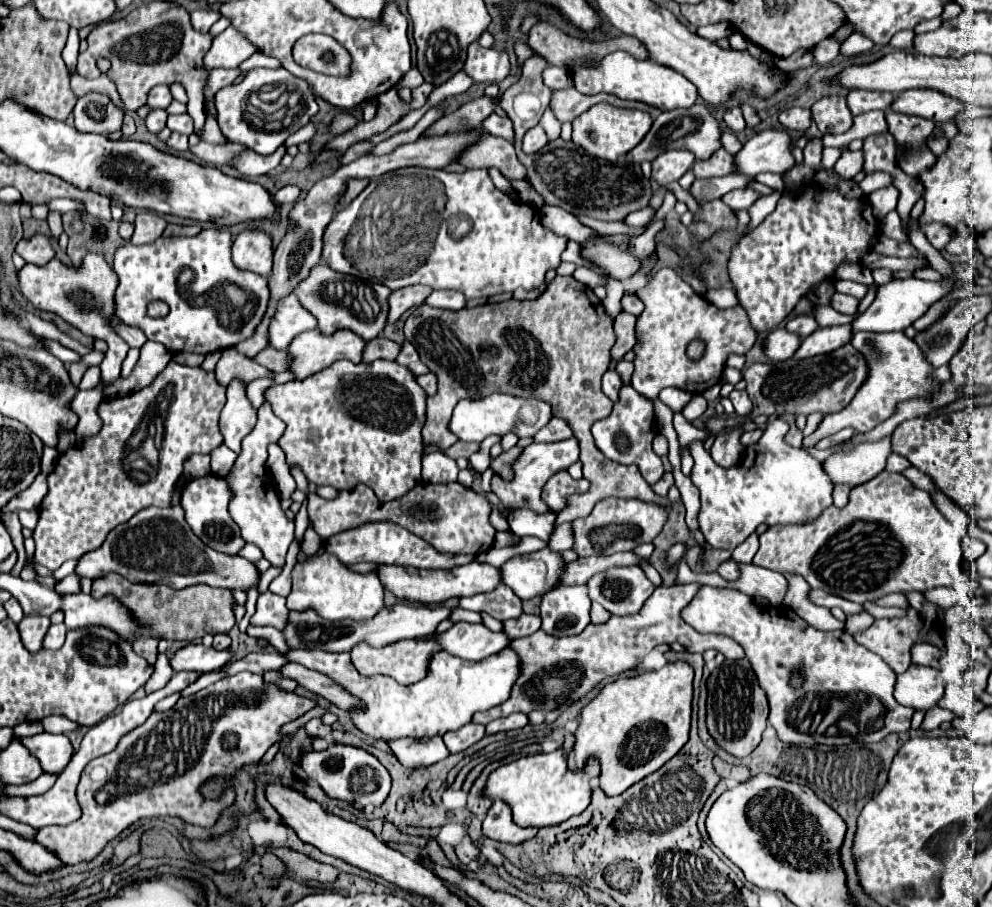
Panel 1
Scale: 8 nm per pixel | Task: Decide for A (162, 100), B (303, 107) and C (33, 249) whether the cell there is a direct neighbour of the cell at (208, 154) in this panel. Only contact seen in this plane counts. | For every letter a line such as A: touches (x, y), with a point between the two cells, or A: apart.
A: apart
B: touches (240, 143)
C: apart

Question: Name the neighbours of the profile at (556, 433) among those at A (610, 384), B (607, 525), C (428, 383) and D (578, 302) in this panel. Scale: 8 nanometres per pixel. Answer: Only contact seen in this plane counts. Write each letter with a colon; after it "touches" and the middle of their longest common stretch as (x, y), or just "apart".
A: apart
B: apart
C: apart
D: touches (566, 423)

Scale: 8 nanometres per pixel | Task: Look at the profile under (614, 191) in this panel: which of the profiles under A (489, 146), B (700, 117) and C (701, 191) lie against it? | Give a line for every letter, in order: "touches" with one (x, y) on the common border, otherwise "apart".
A: touches (524, 168)
B: touches (631, 161)
C: apart

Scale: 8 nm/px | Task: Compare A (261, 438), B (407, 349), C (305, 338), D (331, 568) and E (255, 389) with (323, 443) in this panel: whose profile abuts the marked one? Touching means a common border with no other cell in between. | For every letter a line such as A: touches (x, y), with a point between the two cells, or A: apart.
A: touches (278, 418)
B: touches (405, 367)
C: touches (328, 366)
D: apart
E: touches (266, 389)

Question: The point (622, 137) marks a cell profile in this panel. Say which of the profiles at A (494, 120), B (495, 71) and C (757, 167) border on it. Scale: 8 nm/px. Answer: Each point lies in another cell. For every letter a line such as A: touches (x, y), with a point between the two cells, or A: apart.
A: apart
B: apart
C: apart

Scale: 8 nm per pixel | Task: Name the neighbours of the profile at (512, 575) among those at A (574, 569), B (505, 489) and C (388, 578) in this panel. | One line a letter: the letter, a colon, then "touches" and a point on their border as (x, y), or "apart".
A: touches (562, 573)
B: apart
C: touches (499, 575)

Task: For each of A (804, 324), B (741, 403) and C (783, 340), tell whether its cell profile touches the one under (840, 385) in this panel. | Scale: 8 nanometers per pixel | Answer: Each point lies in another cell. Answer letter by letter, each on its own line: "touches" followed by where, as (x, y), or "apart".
A: apart
B: touches (750, 400)
C: touches (781, 360)

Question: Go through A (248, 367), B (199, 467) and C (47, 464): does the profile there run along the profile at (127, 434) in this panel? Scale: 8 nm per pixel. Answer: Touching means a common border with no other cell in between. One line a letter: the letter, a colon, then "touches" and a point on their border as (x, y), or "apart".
A: touches (218, 381)
B: touches (190, 457)
C: touches (54, 465)

